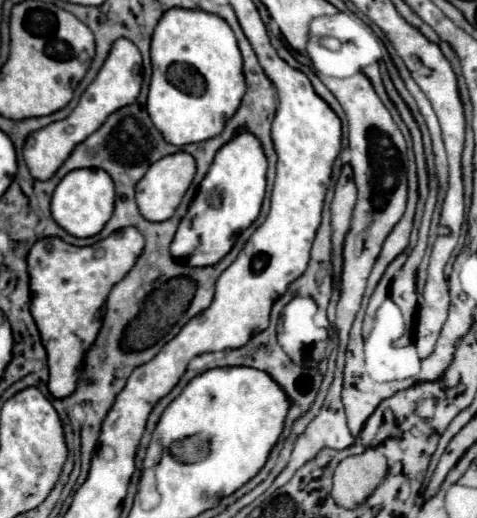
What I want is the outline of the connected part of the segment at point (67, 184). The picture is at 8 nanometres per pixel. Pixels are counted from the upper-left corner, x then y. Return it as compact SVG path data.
M79 168L79 170L71 170L57 184L51 198L51 214L55 222L71 236L89 238L103 230L103 226L113 214L113 202L115 202L115 188L111 176L107 176L107 172L99 168Z

